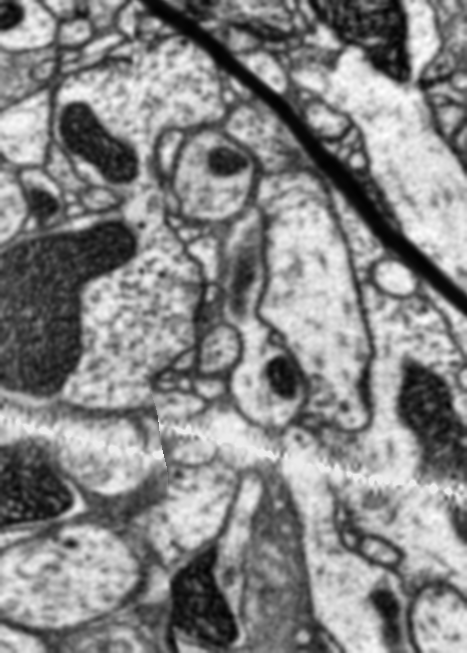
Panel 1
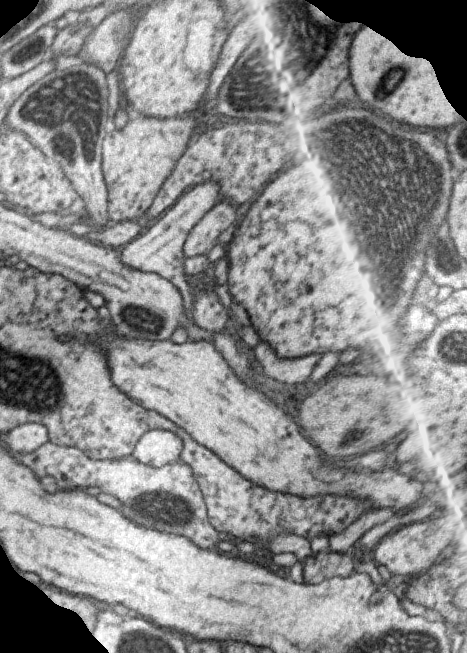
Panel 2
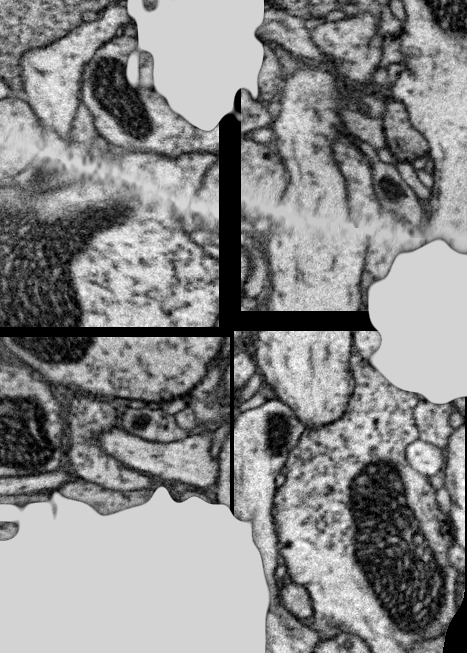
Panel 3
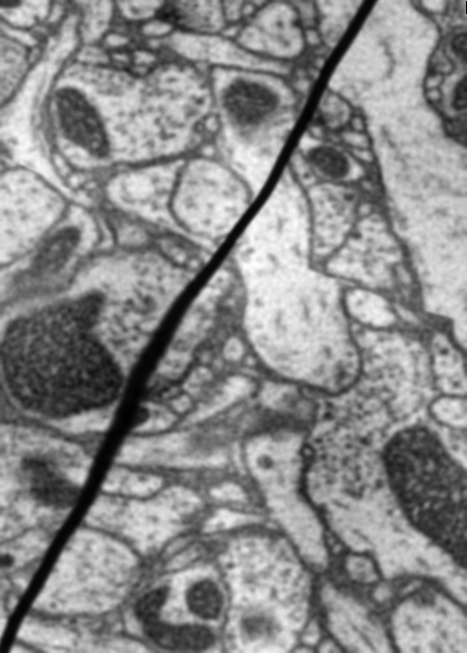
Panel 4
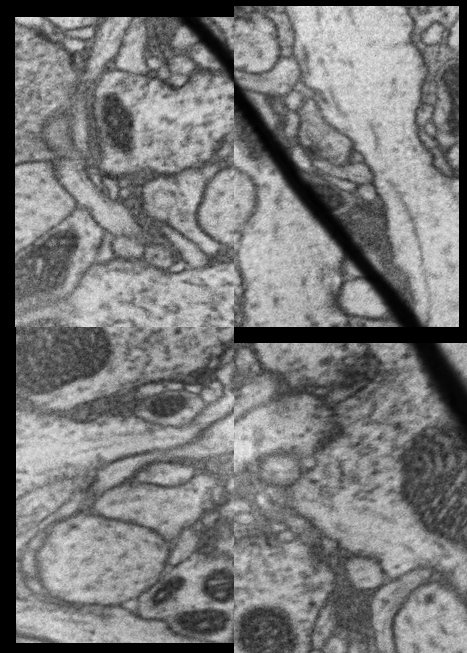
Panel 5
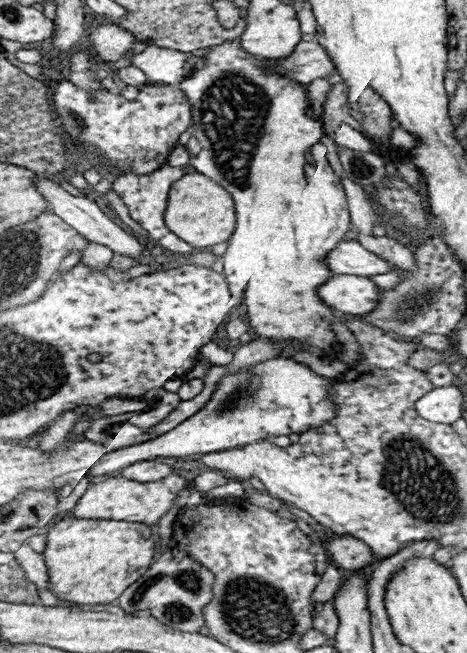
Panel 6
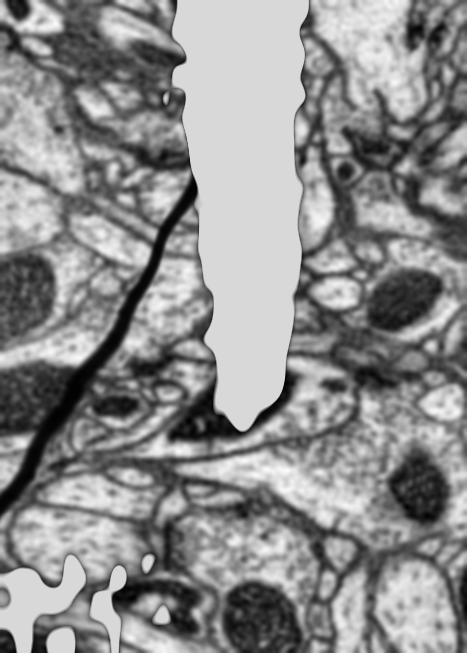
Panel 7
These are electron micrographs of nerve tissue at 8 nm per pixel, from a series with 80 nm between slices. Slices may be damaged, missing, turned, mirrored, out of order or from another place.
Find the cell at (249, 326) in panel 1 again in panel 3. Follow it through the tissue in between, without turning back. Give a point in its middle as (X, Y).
(278, 650)

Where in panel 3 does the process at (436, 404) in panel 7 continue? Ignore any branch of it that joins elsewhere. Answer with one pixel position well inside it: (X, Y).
(427, 459)

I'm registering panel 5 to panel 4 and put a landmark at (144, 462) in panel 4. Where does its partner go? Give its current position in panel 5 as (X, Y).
(181, 449)

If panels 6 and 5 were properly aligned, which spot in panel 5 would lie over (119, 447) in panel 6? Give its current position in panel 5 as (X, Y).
(138, 450)

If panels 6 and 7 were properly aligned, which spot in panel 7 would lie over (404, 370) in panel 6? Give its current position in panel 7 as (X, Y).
(406, 366)

